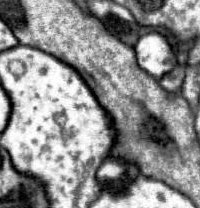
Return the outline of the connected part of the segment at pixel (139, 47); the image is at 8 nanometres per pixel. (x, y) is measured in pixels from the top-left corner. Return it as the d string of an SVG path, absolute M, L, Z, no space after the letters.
M150 31L150 33L142 35L134 49L136 49L138 65L154 79L164 77L178 65L178 57L176 57L168 37L158 31Z

